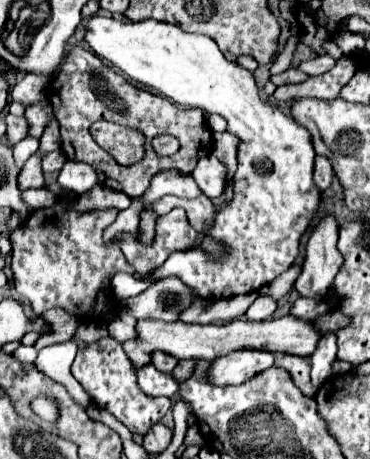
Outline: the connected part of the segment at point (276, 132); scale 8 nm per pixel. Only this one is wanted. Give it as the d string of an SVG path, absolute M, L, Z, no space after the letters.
M92 16L86 24L86 42L90 48L120 68L128 78L148 84L162 92L166 98L180 106L194 106L206 112L216 112L226 118L228 132L238 138L238 170L234 174L234 198L230 206L216 214L216 220L208 232L208 236L226 246L226 256L220 260L212 260L208 252L202 248L188 248L184 252L174 252L170 258L152 274L148 280L160 280L170 274L178 274L182 282L194 288L202 298L222 300L236 294L250 294L260 290L262 286L270 284L282 272L286 272L296 256L300 238L314 220L316 212L320 210L320 196L322 192L312 180L314 172L314 146L310 132L294 122L294 118L282 114L274 104L264 102L258 94L256 86L246 86L246 82L254 82L252 72L242 68L236 62L230 62L220 52L218 44L204 34L188 34L182 32L178 26L170 26L168 22L158 20L114 20L104 16Z

